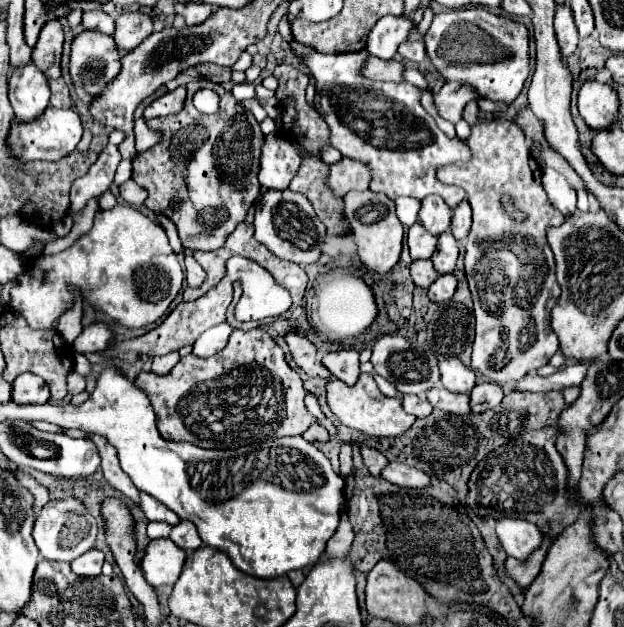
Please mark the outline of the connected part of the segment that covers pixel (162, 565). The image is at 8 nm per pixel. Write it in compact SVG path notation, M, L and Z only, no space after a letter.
M170 538L150 540L142 556L142 572L146 582L154 588L164 584L172 586L182 572L184 558L186 552L176 546Z

